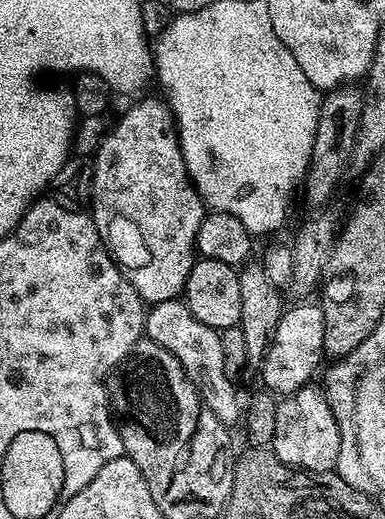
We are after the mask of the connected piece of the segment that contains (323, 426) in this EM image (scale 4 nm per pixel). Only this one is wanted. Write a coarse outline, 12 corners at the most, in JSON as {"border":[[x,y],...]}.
{"border":[[315,384],[277,405],[273,452],[312,474],[335,470],[337,420]]}

